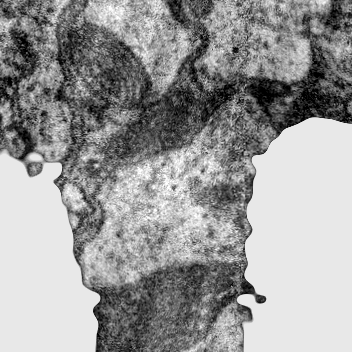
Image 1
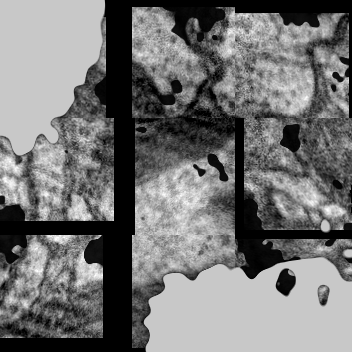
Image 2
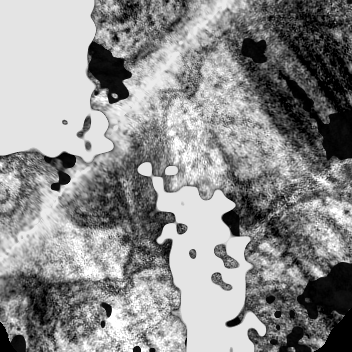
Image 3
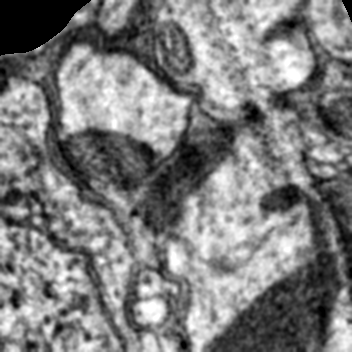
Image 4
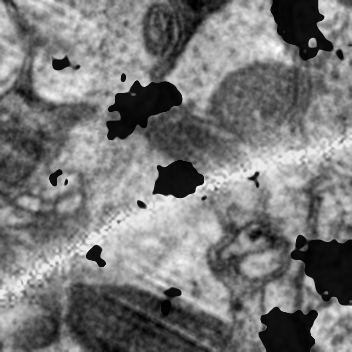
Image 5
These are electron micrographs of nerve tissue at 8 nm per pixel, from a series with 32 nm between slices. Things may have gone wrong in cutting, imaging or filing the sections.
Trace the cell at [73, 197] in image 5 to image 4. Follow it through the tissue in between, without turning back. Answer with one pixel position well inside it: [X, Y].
[324, 171]

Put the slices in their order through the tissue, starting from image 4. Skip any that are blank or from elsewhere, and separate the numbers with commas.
4, 5, 3, 2, 1

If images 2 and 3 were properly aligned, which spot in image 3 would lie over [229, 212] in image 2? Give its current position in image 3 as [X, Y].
[248, 199]

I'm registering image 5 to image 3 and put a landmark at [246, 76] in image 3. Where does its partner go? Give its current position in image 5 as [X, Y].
[180, 309]

